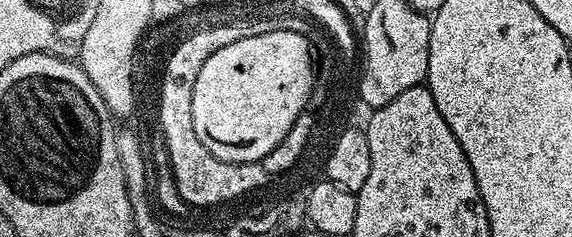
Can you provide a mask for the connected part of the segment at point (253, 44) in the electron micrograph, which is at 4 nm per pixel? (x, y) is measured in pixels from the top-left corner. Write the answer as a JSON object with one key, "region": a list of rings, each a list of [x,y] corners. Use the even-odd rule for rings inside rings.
{"region":[[[270,32],[263,33],[262,36],[242,37],[234,41],[234,45],[220,47],[206,65],[202,65],[202,73],[198,73],[198,81],[194,81],[194,97],[192,98],[192,120],[194,121],[194,133],[198,133],[198,141],[214,155],[226,163],[259,163],[262,159],[268,157],[270,149],[290,133],[294,121],[298,121],[299,115],[308,104],[308,98],[312,95],[314,78],[314,51],[309,46],[308,39],[296,32]]]}

